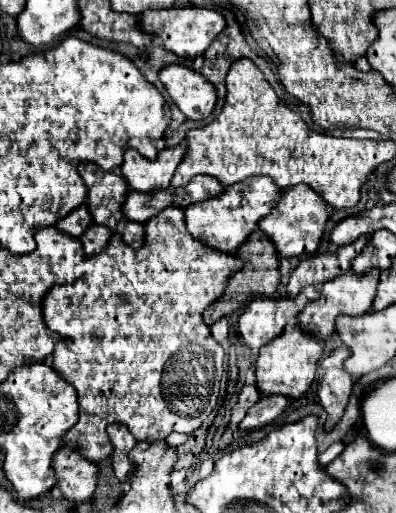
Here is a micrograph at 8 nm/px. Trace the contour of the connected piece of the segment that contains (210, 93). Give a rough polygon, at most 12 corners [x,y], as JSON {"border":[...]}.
{"border":[[180,64],[160,82],[186,118],[212,114],[216,88]]}

